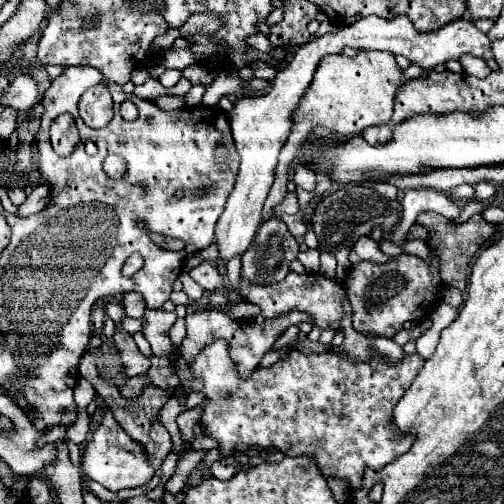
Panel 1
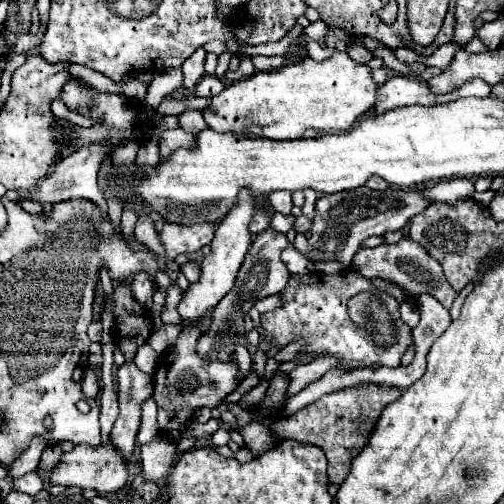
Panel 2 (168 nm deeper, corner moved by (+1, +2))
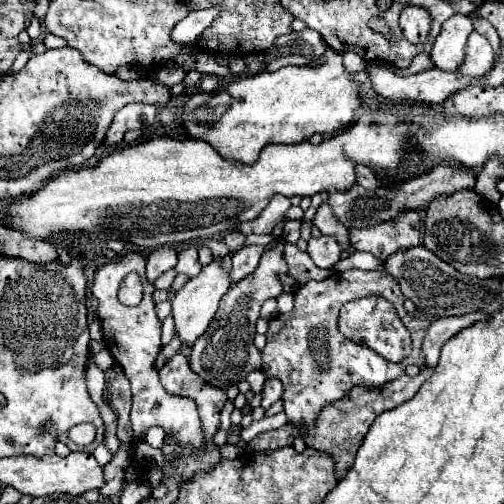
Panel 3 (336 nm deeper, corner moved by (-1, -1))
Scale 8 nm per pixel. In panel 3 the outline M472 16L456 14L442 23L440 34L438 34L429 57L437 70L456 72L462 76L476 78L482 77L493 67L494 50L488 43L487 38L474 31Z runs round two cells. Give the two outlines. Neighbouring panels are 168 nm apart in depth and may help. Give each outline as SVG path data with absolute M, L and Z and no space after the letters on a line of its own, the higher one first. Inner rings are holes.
M456 14L442 23L429 57L437 70L454 72L465 56L466 43L474 31L472 16Z
M471 32L466 43L465 56L455 71L462 76L476 78L482 77L493 67L494 50L483 35Z

